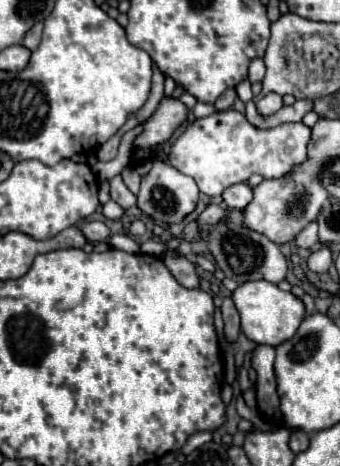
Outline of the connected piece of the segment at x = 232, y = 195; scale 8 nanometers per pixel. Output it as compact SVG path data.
M240 182L240 184L228 186L228 188L222 192L222 198L224 198L224 202L226 202L230 208L242 210L242 208L252 200L252 188L250 188L246 182Z

